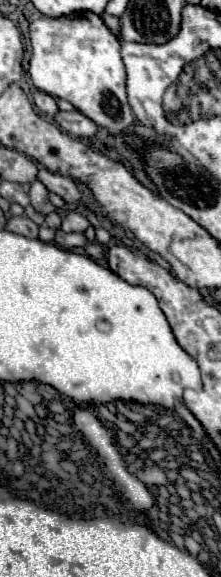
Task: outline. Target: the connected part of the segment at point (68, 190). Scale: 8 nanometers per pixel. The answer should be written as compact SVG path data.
M40 169L38 179L46 185L50 193L60 195L68 205L78 205L82 199L82 191L78 189L76 181L70 177L64 177L60 173L50 173L48 169Z

